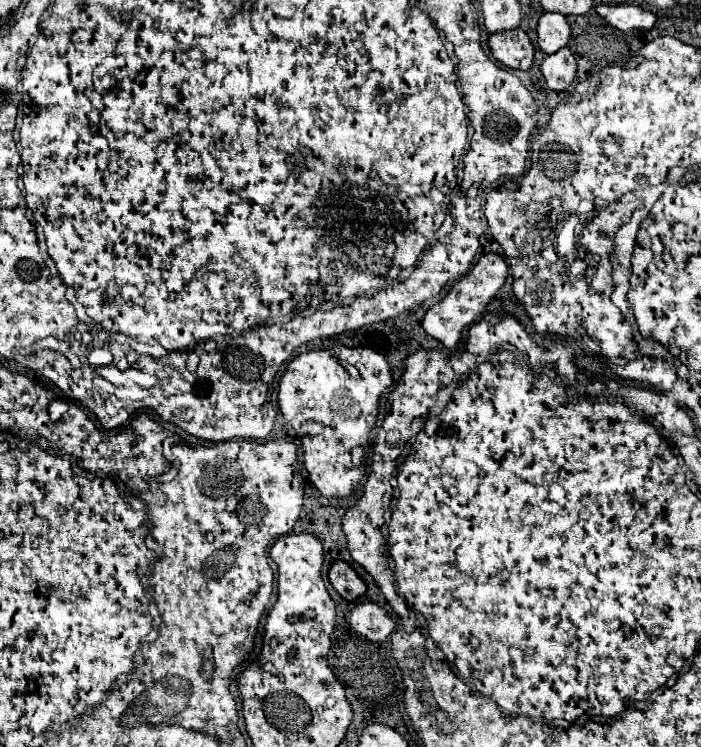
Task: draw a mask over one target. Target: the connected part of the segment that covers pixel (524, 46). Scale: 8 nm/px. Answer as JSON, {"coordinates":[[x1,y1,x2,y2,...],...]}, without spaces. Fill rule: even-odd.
{"coordinates":[[522,28,494,32,488,36,492,56,516,70,528,70,534,60,534,46]]}

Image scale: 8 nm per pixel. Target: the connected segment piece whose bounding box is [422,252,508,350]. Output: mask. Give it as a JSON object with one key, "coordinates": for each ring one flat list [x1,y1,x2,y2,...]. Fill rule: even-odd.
{"coordinates":[[494,252,484,254,484,256,474,264,474,268,472,268,466,276,462,276,458,282,454,282,452,288,448,290,448,294,446,294,436,306,432,306,432,308,426,312,426,316,424,316,424,320,422,320,424,330,426,330,432,338,436,338,438,342,442,342,448,350,454,350,454,348,458,346,458,342,460,342,462,330,464,330,466,326,474,324,474,322,480,318,480,314,484,312,486,304,488,304,488,302,494,298,494,294,502,288,506,276,508,276,508,266,506,266,504,258,502,258,500,254,494,254]]}

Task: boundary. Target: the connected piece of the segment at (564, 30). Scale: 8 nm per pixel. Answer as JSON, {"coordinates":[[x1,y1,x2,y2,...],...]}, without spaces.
{"coordinates":[[544,12,538,20,538,46,544,54,554,54,558,48,564,48,570,40,570,24,566,16,556,12]]}

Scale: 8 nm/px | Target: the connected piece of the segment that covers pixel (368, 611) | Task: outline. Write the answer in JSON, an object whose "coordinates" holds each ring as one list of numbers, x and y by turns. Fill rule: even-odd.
{"coordinates":[[362,602,352,608,350,628,372,642,382,642,396,630,396,622,378,604]]}

